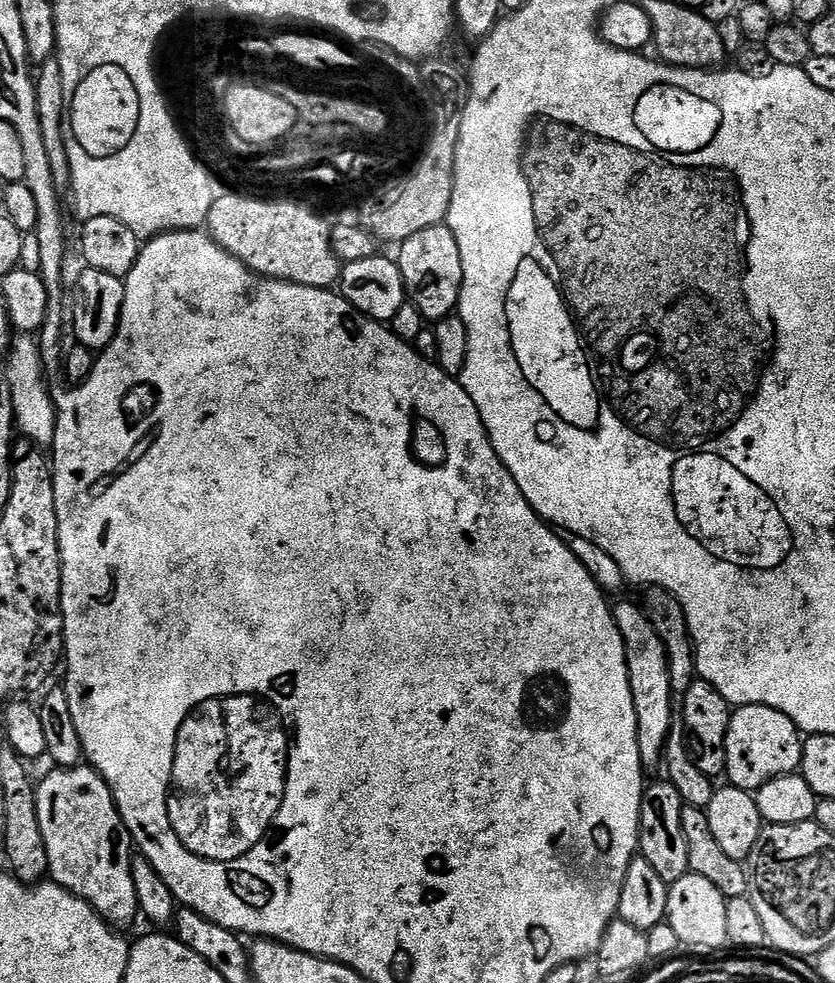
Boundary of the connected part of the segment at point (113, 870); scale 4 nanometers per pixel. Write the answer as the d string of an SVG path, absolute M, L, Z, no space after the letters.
M81 766L79 768L56 768L55 770L52 770L52 773L50 773L44 781L39 781L36 790L36 801L38 802L38 826L42 826L42 839L46 842L46 858L50 858L48 875L51 883L62 886L66 890L70 890L78 898L85 900L85 902L88 903L90 907L92 907L94 911L107 922L107 924L121 926L120 924L128 924L132 919L137 919L140 903L138 902L138 894L134 890L134 878L132 877L132 862L134 859L132 835L128 833L127 826L122 822L122 814L114 802L110 786L106 786L106 782L90 766Z

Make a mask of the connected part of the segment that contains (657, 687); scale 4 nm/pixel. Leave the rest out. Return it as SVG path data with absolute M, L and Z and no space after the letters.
M624 600L620 605L615 605L614 615L626 646L628 677L638 726L640 761L645 769L652 770L652 768L661 767L664 747L667 746L668 736L674 727L674 721L672 721L672 716L674 720L674 700L672 704L674 681L670 671L670 652L664 647L662 638L654 630L650 618L644 613L639 603L631 604L630 601Z

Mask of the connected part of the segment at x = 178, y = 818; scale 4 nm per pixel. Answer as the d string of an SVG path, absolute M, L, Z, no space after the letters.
M216 692L216 696L204 696L204 700L196 700L184 716L180 716L180 724L176 724L176 736L172 736L172 764L168 764L168 784L164 784L164 816L168 816L168 828L172 828L172 836L176 836L176 844L188 852L188 856L196 856L196 860L204 860L204 864L240 864L244 856L252 856L260 844L268 844L272 836L276 836L276 828L280 828L280 812L284 812L284 800L288 800L288 780L292 780L292 752L296 752L296 720L268 696L268 692Z

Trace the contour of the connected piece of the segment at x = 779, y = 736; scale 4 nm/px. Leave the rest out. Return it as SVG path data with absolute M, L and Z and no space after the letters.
M741 704L730 718L726 734L726 780L731 787L755 794L766 782L793 775L800 767L804 740L794 721L770 706Z

